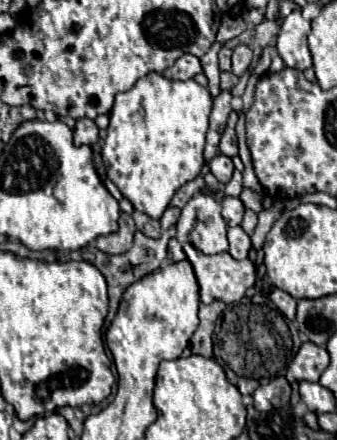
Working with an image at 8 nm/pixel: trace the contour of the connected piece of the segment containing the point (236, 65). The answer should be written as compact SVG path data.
M237 45L233 49L233 59L231 59L233 61L233 67L231 67L231 73L235 73L237 77L241 77L249 69L251 59L253 59L251 49L247 45Z

